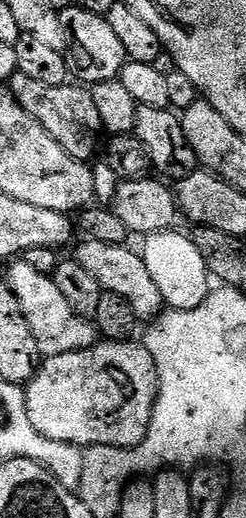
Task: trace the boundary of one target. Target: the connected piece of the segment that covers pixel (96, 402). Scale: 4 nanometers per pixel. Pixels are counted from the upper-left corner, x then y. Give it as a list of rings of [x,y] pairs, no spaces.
[[[99,341],[83,351],[43,358],[38,370],[25,384],[27,415],[38,433],[56,441],[73,443],[81,449],[92,446],[137,447],[152,417],[158,396],[158,370],[152,353],[138,341]]]

